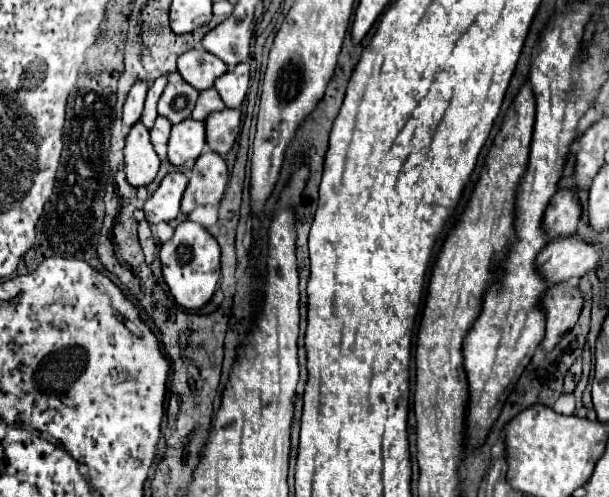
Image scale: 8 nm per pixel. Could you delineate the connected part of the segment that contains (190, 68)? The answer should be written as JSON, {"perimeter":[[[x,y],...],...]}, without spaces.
{"perimeter":[[[190,49],[178,59],[178,71],[198,91],[214,87],[214,81],[228,71],[226,63],[204,49]]]}

